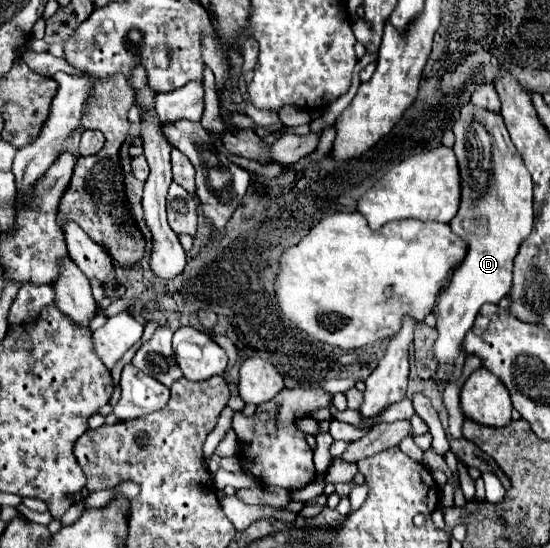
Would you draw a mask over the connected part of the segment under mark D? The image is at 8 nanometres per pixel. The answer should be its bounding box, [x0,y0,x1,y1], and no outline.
[432,104,534,384]

